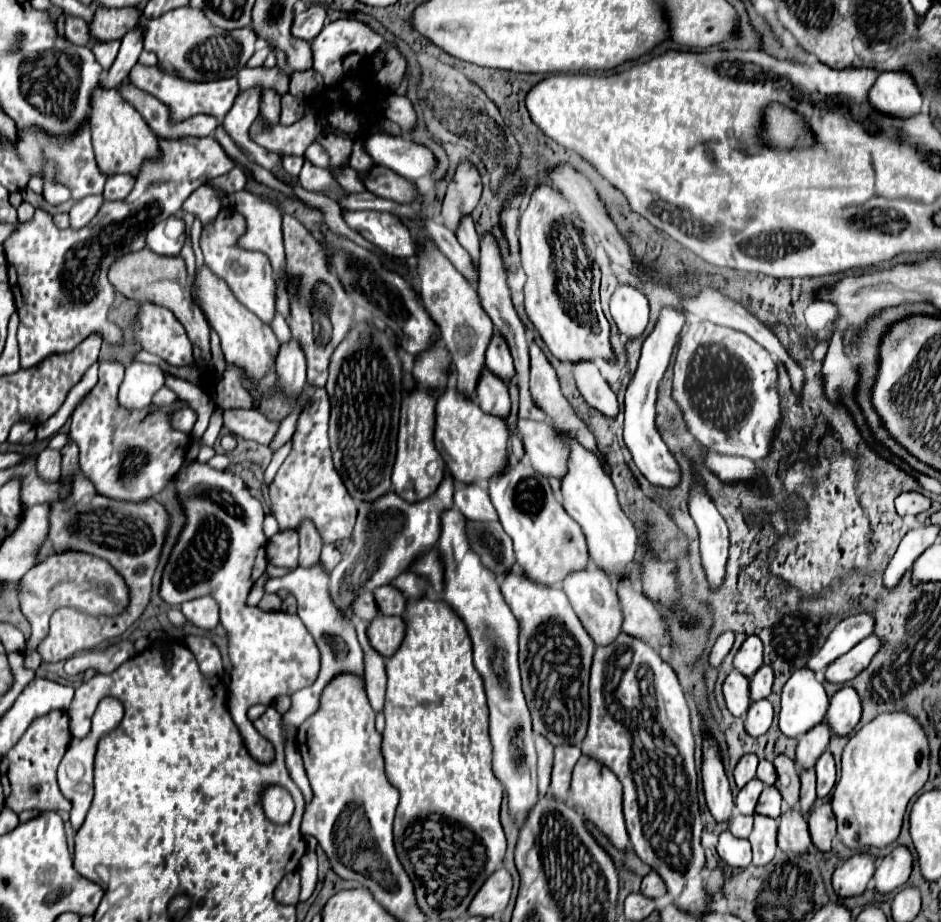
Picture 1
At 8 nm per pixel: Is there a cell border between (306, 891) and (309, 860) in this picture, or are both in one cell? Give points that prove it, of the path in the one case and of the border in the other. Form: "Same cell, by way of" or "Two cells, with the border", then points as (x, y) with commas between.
Same cell, by way of (309, 876)

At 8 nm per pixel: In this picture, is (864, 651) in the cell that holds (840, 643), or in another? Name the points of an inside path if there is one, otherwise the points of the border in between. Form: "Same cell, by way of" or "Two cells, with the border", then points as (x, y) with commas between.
Two cells, with the border (823, 676), (827, 666), (830, 666), (837, 658), (847, 654), (848, 651), (851, 651), (865, 638), (874, 635)

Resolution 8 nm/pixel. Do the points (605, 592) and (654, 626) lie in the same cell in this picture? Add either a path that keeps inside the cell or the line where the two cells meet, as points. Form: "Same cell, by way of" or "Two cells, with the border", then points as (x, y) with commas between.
Two cells, with the border (616, 582), (617, 594), (624, 614), (622, 633)

